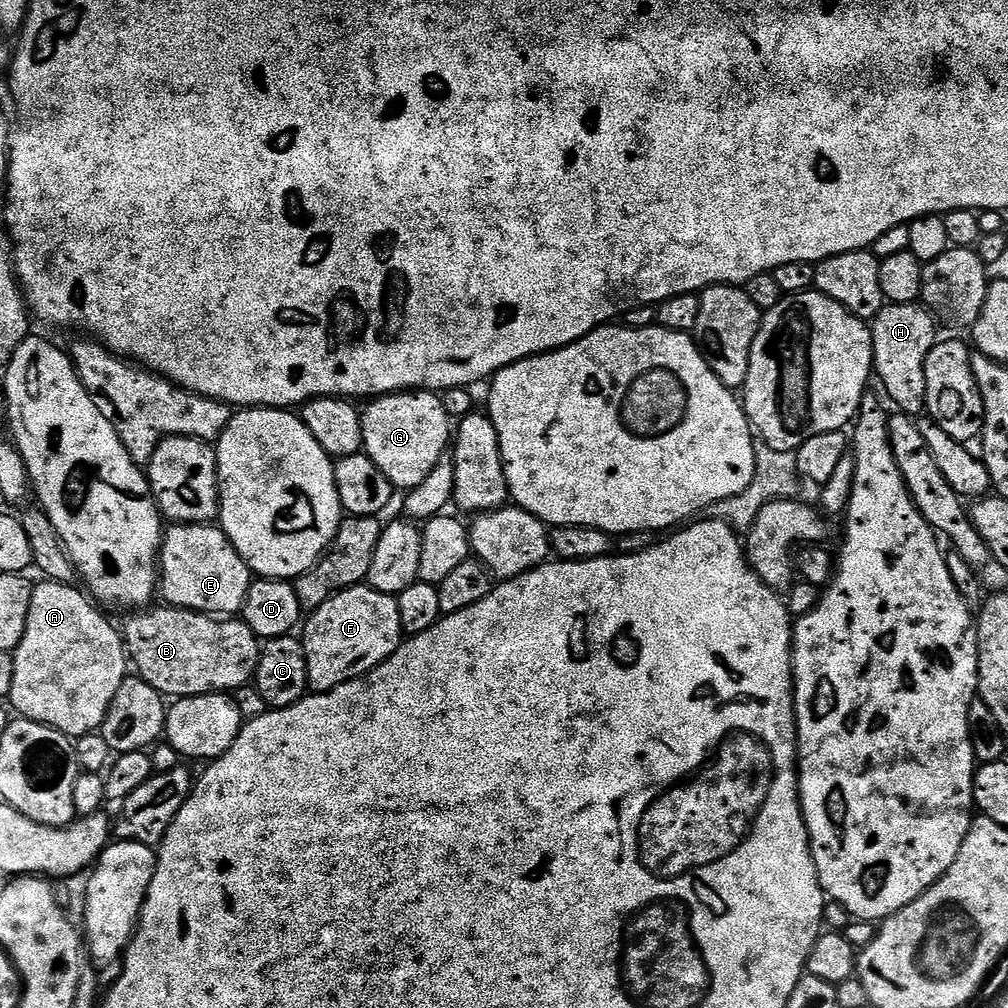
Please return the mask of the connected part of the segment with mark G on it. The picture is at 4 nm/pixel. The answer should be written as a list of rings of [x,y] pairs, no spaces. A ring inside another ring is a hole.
[[[423,390],[394,392],[390,396],[375,397],[369,404],[372,405],[363,409],[360,418],[364,435],[363,451],[376,463],[378,470],[386,474],[393,489],[411,490],[422,486],[422,482],[430,475],[430,470],[434,470],[434,466],[438,466],[440,459],[449,451],[454,436],[453,421],[446,414],[439,395]]]

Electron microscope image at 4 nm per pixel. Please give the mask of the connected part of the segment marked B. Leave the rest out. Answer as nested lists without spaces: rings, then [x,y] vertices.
[[[171,606],[156,607],[133,611],[124,628],[122,624],[122,635],[137,675],[148,685],[154,686],[162,696],[177,700],[206,693],[234,692],[234,689],[242,687],[255,677],[262,640],[243,619],[217,618],[212,614]]]

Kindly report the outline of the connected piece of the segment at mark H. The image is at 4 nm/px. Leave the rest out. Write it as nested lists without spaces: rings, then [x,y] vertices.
[[[919,303],[890,304],[871,321],[872,329],[872,366],[875,379],[880,379],[884,392],[897,404],[901,413],[913,418],[925,411],[926,370],[924,363],[930,350],[938,342],[937,321],[927,307]]]

